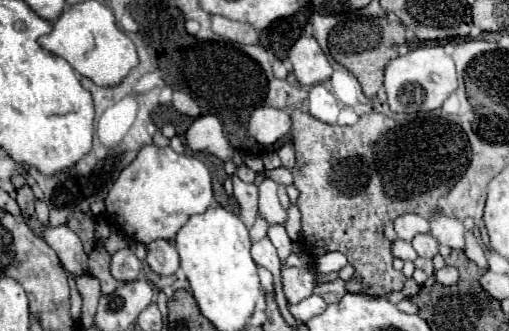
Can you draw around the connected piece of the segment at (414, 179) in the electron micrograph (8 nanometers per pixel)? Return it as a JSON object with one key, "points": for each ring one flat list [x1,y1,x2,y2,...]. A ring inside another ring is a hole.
{"points":[[295,109,291,113,291,141,293,141,293,147,295,147,295,157,297,157,297,163,293,167,293,185,299,189,299,197,297,197,297,207,301,211,301,221,303,221,303,235,305,235,305,247,309,253,313,255,321,255,321,253,327,253,327,251,341,251,347,255,349,263,355,267,355,275,353,279,349,281,347,285,347,291,349,293,373,293,373,295,385,295,389,291,401,291,403,289,403,283,405,283,405,275,401,271,395,271,391,261,393,261,393,255,391,255,391,241,387,241,387,237,383,235,383,227,387,221,393,221,395,217,403,215,403,213,417,213,421,215,423,219,429,219,435,211,437,211,437,199,447,195,453,185,461,179,461,175,465,173,469,161,471,161,471,149,469,149,469,141,467,141,467,135,463,133,463,129,447,119,441,119,441,117,427,117,427,119,421,119,421,121,409,121,409,123,397,123,381,113,369,113,369,115,363,115,355,125,351,127,339,127,339,125,327,125,327,123,321,123,317,121,315,117,311,117,309,113,305,111,299,111]]}

